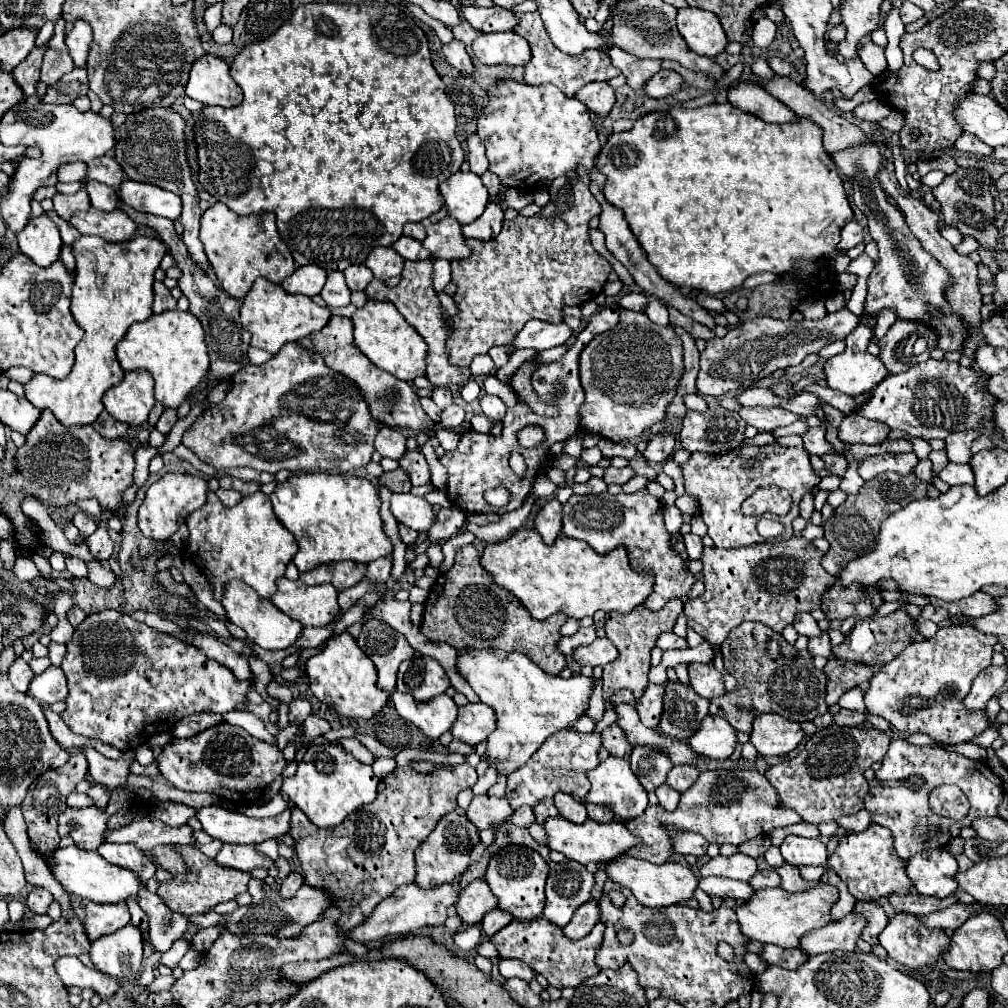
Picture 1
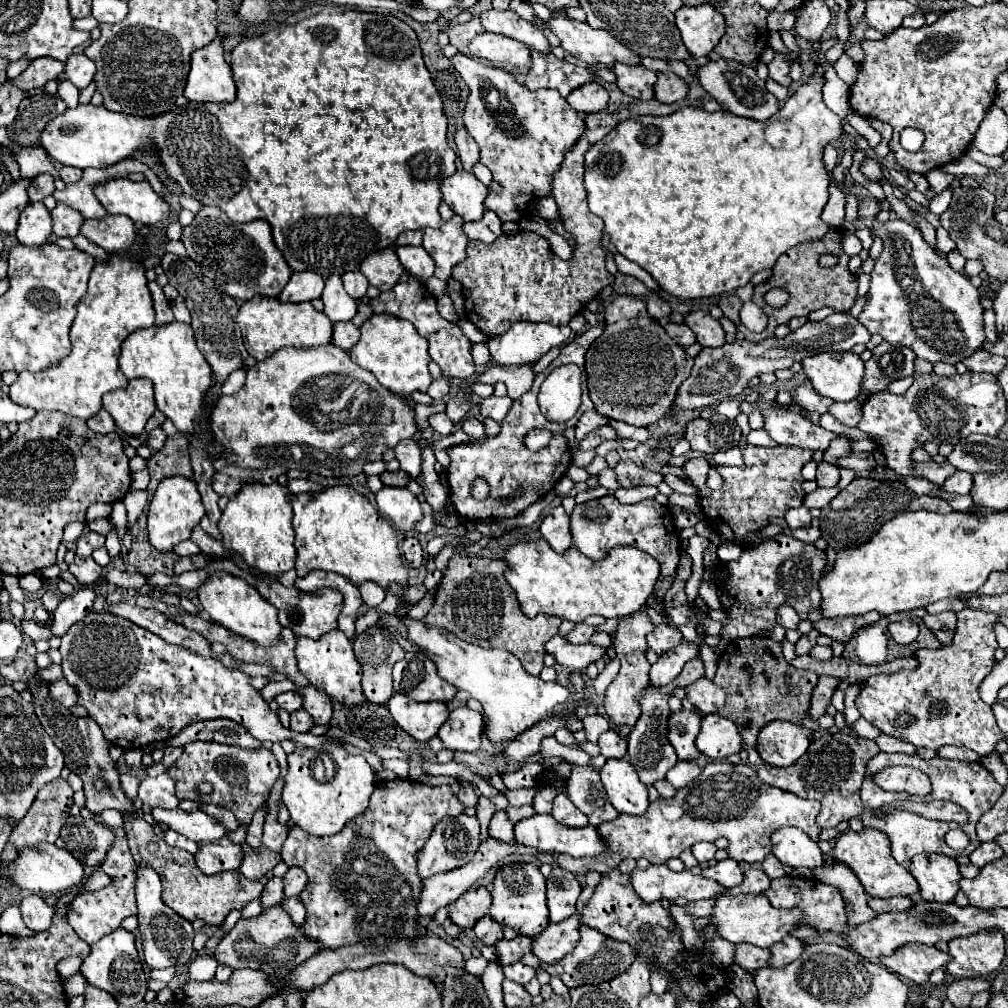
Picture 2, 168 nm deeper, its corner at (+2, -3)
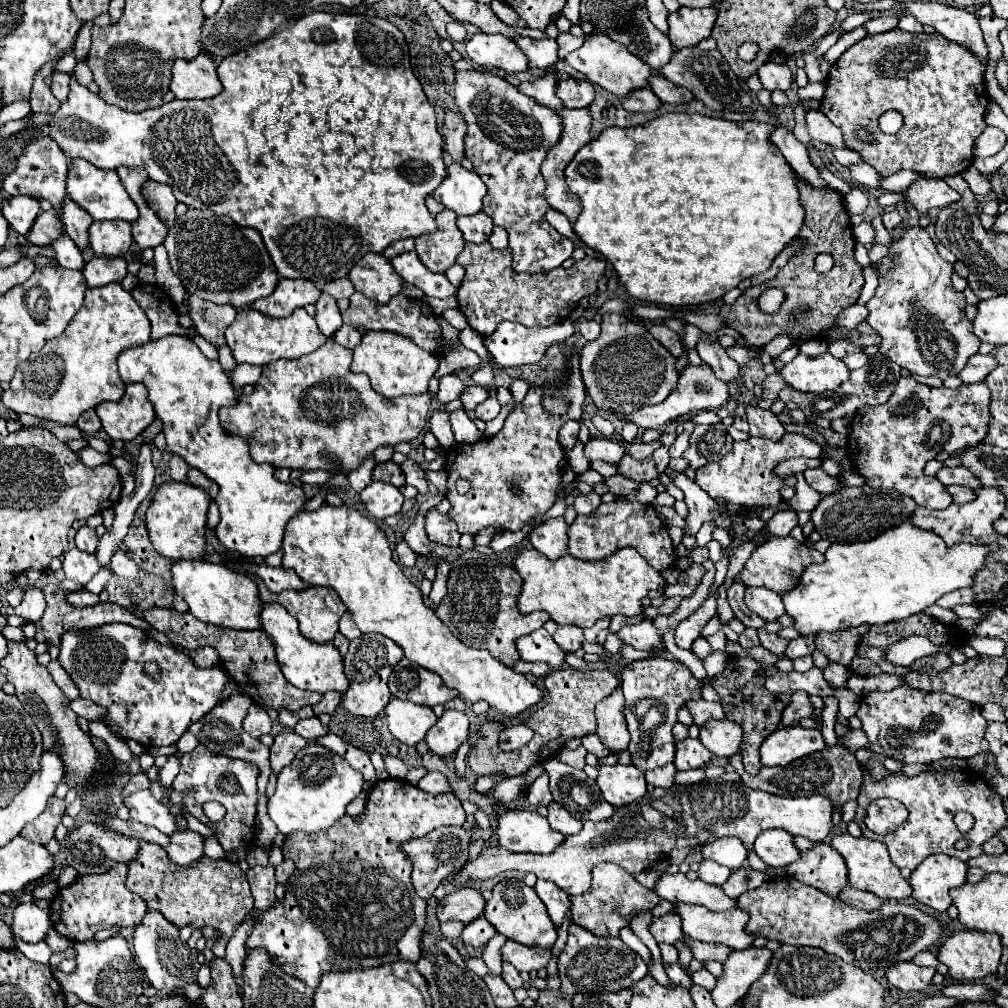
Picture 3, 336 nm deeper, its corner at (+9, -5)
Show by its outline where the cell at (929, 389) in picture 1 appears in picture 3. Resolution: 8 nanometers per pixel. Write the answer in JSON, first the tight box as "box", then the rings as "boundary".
{"box":[849,377,991,509],"boundary":[[[901,377],[897,383],[895,393],[887,403],[881,407],[861,407],[857,415],[851,421],[851,435],[849,435],[849,457],[857,469],[865,477],[865,481],[875,489],[895,489],[903,495],[909,495],[915,499],[917,505],[927,509],[945,509],[951,505],[951,497],[939,481],[927,481],[935,477],[927,477],[923,473],[923,467],[929,459],[933,459],[941,451],[957,451],[971,445],[977,445],[985,439],[985,431],[991,423],[991,391],[985,381],[973,383],[973,385],[961,385],[957,389],[947,387],[929,387],[923,383],[917,383],[915,379]]]}

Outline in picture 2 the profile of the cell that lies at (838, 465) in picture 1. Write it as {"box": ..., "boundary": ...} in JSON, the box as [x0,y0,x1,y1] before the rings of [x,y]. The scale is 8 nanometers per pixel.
{"box":[816,463,840,487],"boundary":[[[818,463],[818,471],[816,471],[816,483],[818,487],[834,487],[840,481],[840,473],[838,467],[832,463]]]}

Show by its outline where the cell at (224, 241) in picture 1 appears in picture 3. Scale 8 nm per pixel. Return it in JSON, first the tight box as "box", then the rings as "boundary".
{"box":[163,209,279,309],"boundary":[[[189,209],[181,215],[175,221],[175,227],[169,229],[163,245],[169,253],[173,273],[181,279],[187,291],[201,299],[241,309],[267,297],[279,281],[259,231],[239,227],[229,217],[217,217],[209,209]]]}

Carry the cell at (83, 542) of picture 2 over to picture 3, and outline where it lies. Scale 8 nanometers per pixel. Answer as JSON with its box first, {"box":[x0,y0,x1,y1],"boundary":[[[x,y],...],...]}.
{"box":[75,527,99,553],"boundary":[[[81,527],[81,529],[77,531],[77,535],[75,535],[75,545],[77,545],[77,549],[81,549],[81,551],[85,551],[85,553],[93,553],[93,551],[97,549],[97,543],[99,543],[97,533],[95,533],[93,529],[89,529],[89,527]]]}

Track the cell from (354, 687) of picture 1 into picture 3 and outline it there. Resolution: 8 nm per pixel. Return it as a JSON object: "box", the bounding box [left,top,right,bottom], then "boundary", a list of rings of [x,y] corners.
{"box":[261,605,349,693],"boundary":[[[263,605],[261,613],[261,625],[263,631],[273,639],[275,643],[275,653],[277,653],[277,663],[285,675],[285,679],[305,691],[317,691],[317,693],[327,693],[327,691],[337,691],[345,693],[349,689],[349,679],[343,673],[343,657],[339,649],[333,643],[313,643],[305,639],[299,633],[297,621],[293,615],[287,613],[285,607],[281,605]]]}

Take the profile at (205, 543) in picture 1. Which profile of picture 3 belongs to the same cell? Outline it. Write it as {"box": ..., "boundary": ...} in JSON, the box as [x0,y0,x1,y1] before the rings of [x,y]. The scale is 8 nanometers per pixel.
{"box":[119,335,309,559],"boundary":[[[165,335],[157,341],[125,349],[119,355],[119,373],[125,385],[143,383],[147,387],[155,415],[163,421],[167,449],[219,485],[215,497],[221,511],[221,521],[215,529],[217,539],[229,551],[237,551],[245,559],[265,559],[277,553],[281,549],[285,523],[297,515],[309,499],[305,499],[303,487],[277,481],[273,477],[275,467],[267,463],[257,465],[249,455],[249,443],[245,439],[231,437],[221,429],[217,411],[219,407],[231,407],[237,393],[219,361],[209,361],[199,347],[183,335]]]}

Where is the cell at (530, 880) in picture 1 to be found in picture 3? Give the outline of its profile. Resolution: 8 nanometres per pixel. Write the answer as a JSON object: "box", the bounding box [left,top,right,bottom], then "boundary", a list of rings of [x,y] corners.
{"box":[485,879,557,947],"boundary":[[[505,879],[493,887],[493,895],[485,907],[485,919],[497,929],[497,933],[523,945],[551,947],[557,939],[557,929],[551,923],[545,905],[541,903],[541,899],[537,899],[533,887],[525,885],[521,879]]]}

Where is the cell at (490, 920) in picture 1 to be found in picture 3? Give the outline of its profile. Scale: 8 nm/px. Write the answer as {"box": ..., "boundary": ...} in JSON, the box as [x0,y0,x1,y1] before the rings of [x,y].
{"box":[461,917,497,947],"boundary":[[[479,917],[479,919],[471,921],[469,925],[465,925],[463,935],[461,935],[461,941],[465,945],[471,945],[471,947],[483,947],[483,945],[487,945],[487,941],[495,933],[497,933],[495,927],[485,917]]]}

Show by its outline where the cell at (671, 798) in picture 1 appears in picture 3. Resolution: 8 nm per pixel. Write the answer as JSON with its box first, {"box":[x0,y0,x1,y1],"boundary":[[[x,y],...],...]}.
{"box":[645,763,675,789],"boundary":[[[669,763],[661,769],[653,769],[649,773],[645,773],[645,779],[651,787],[663,787],[663,789],[669,789],[673,785],[673,777],[675,777],[675,765]]]}

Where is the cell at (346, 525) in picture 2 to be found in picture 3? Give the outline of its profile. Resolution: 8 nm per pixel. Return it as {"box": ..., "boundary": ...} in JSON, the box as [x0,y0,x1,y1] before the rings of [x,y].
{"box":[283,505,543,715],"boundary":[[[321,505],[315,511],[303,511],[291,517],[283,537],[283,567],[297,571],[309,585],[327,585],[335,589],[353,613],[353,621],[363,633],[379,633],[393,639],[405,651],[411,663],[437,673],[443,683],[467,701],[487,701],[499,715],[519,715],[543,699],[543,691],[525,675],[497,661],[489,651],[463,645],[441,619],[423,605],[419,589],[403,575],[393,561],[387,535],[373,519],[363,517],[347,505]]]}

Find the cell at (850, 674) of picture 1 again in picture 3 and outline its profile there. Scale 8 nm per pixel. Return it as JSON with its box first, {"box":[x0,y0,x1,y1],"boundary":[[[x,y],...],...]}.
{"box":[781,691,815,725],"boundary":[[[797,691],[791,695],[791,703],[783,711],[781,725],[793,725],[803,717],[813,717],[813,713],[815,713],[815,707],[809,701],[809,695],[805,695],[805,691]]]}

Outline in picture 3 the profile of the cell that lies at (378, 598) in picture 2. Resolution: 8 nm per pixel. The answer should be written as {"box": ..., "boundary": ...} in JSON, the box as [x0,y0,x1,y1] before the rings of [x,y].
{"box":[339,611,361,639],"boundary":[[[349,611],[343,613],[341,623],[339,623],[339,631],[341,631],[347,639],[355,639],[355,637],[361,635],[361,631],[359,631],[359,627],[353,623],[353,617],[349,615]]]}

